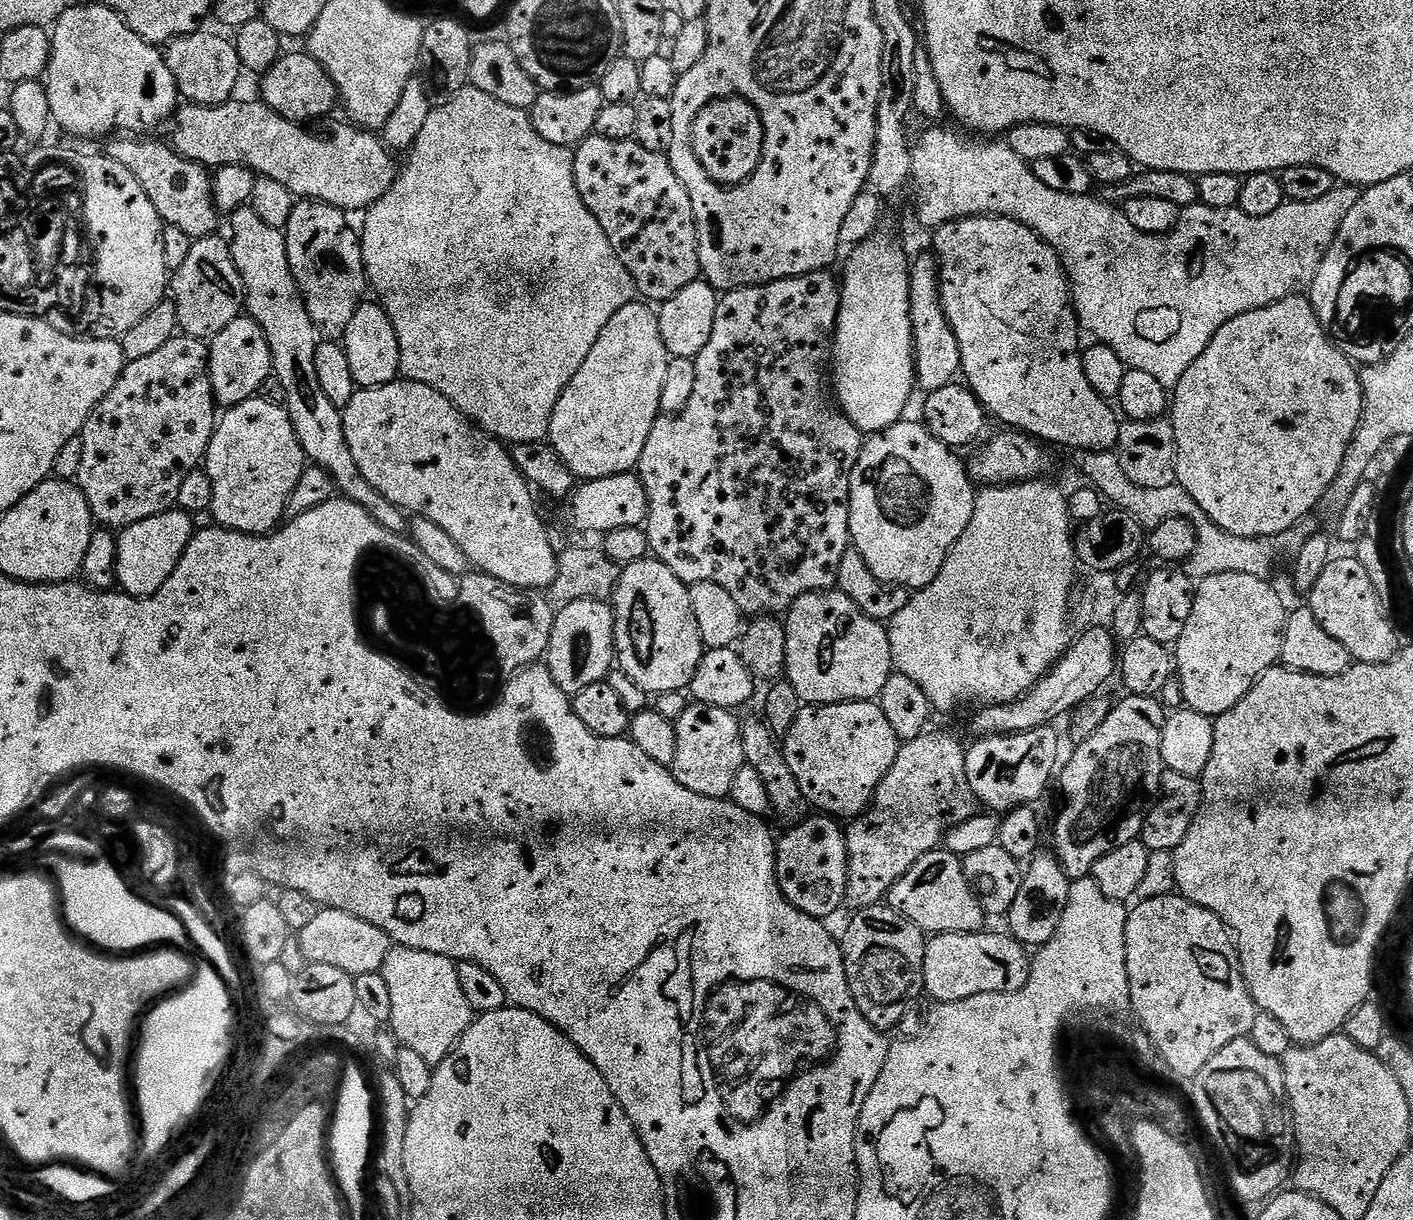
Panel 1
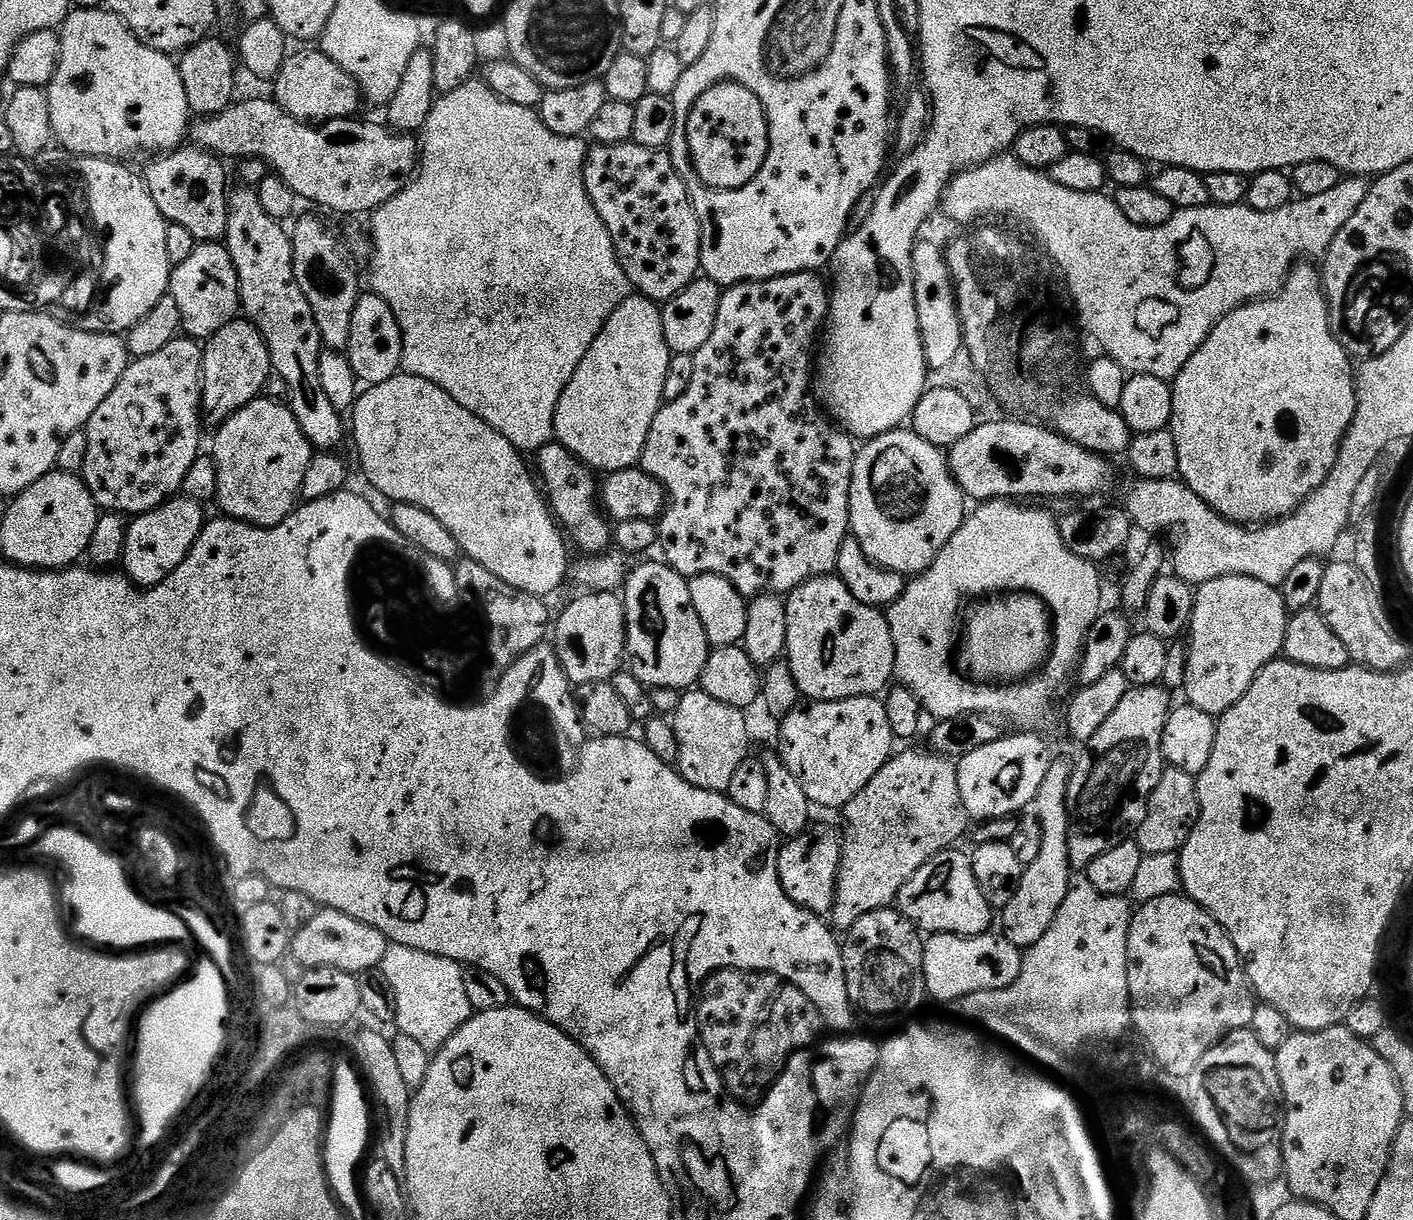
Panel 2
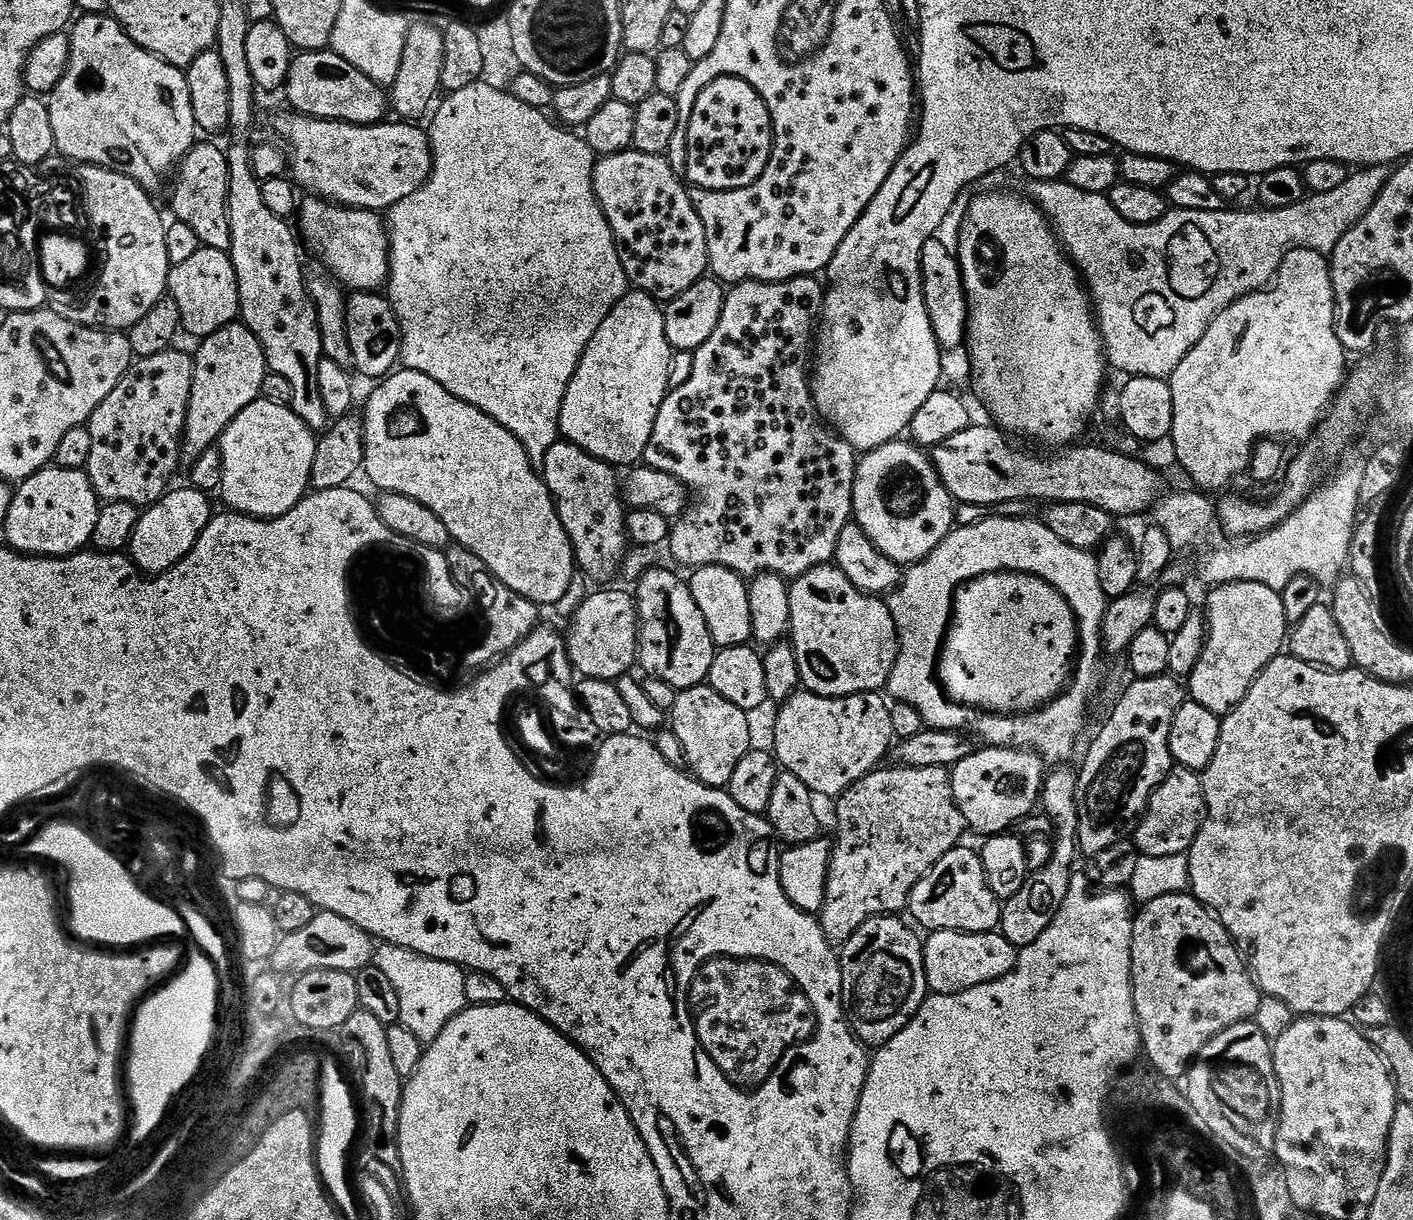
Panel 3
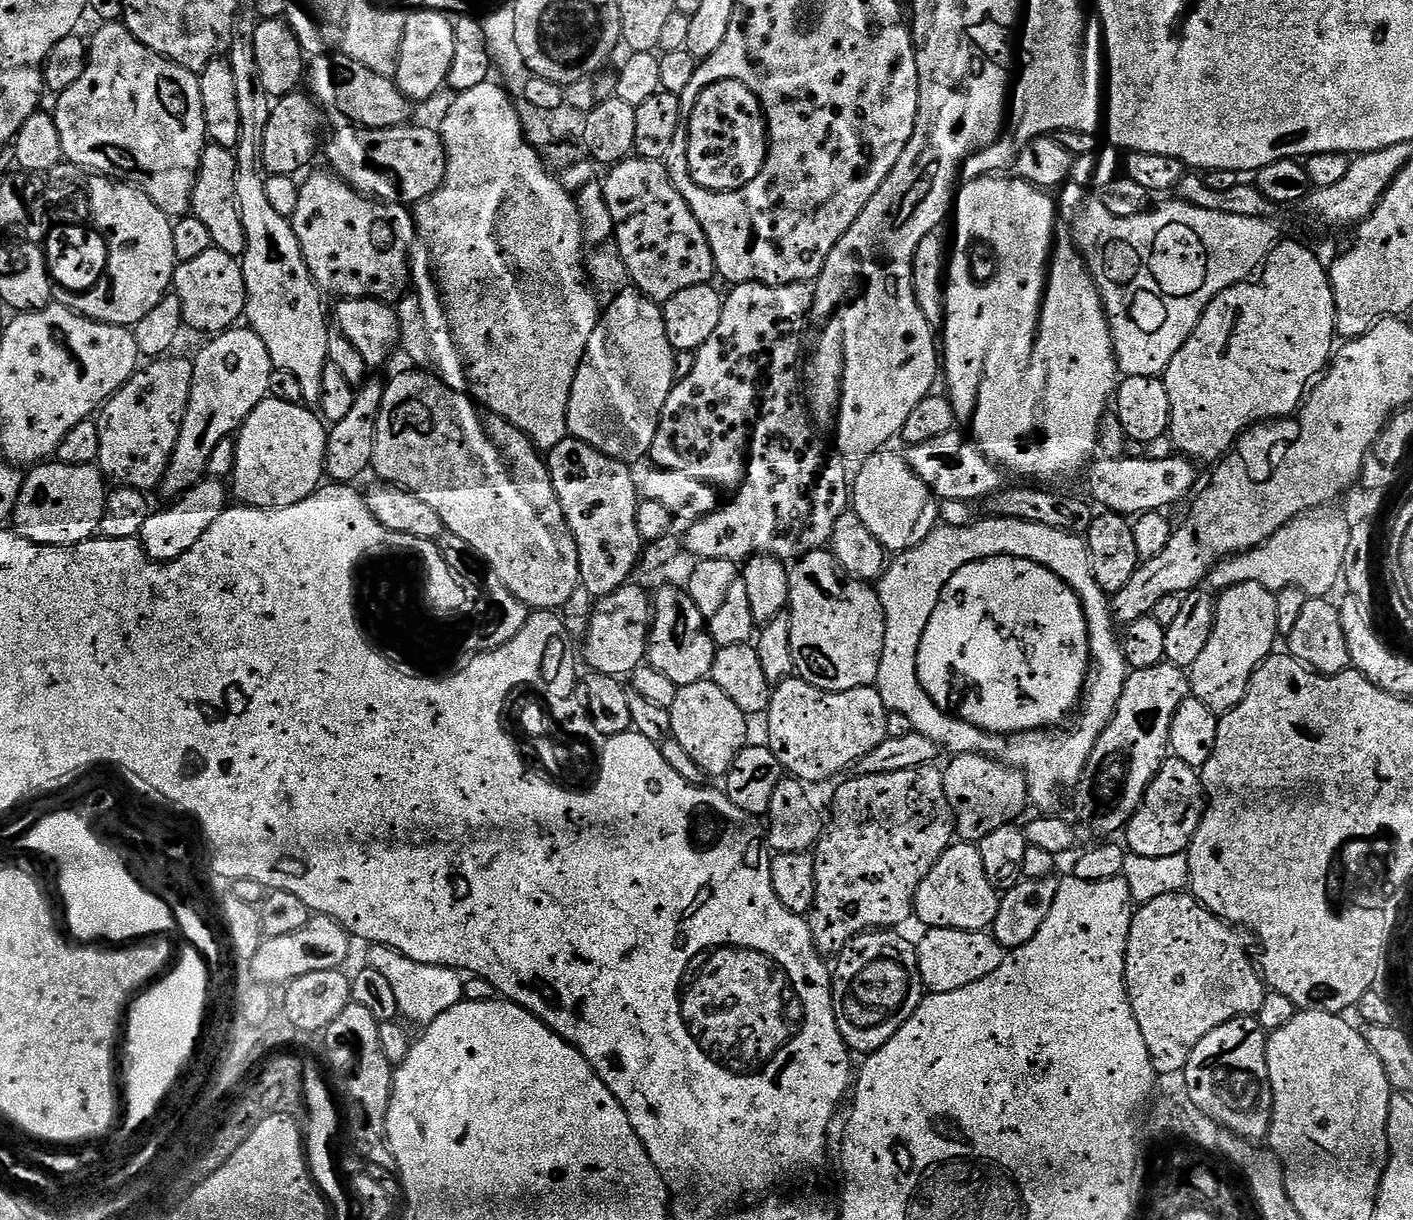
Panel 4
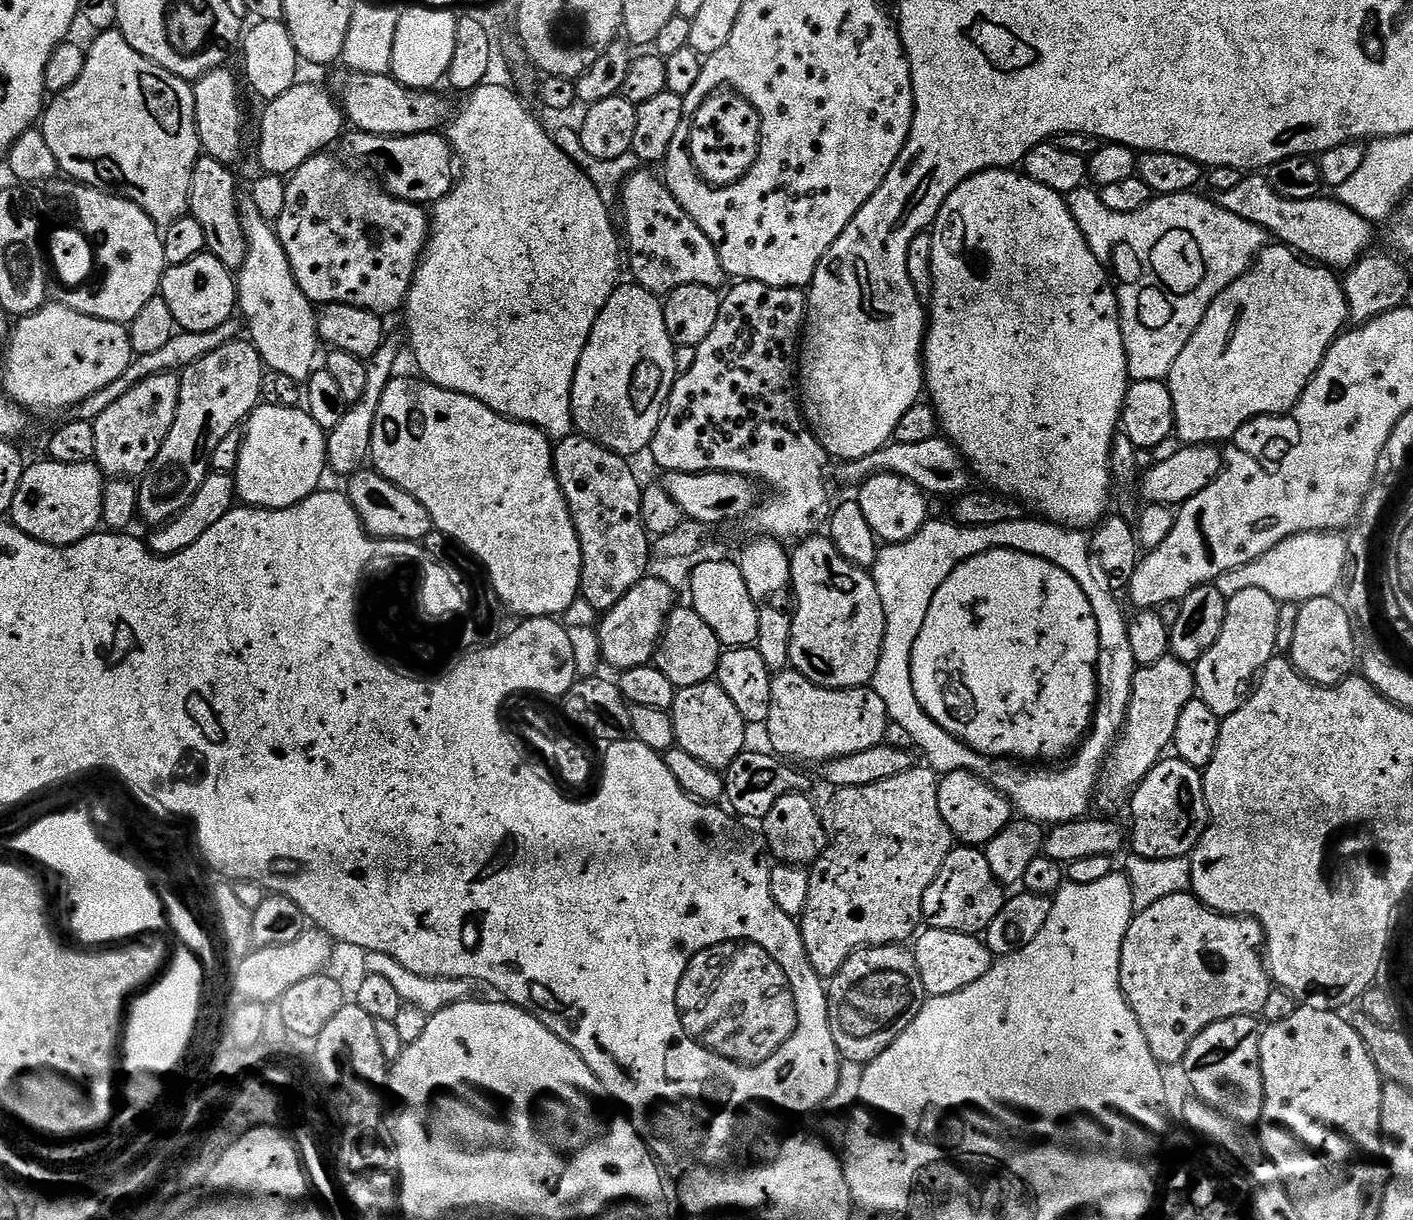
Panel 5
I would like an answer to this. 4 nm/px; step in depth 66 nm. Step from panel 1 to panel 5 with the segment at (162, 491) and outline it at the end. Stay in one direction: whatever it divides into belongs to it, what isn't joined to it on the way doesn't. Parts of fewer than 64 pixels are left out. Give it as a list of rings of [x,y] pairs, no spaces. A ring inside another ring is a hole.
[[[159,372],[132,388],[109,406],[94,422],[95,463],[108,478],[140,478],[158,458],[170,426],[178,414],[180,376],[175,372]]]

